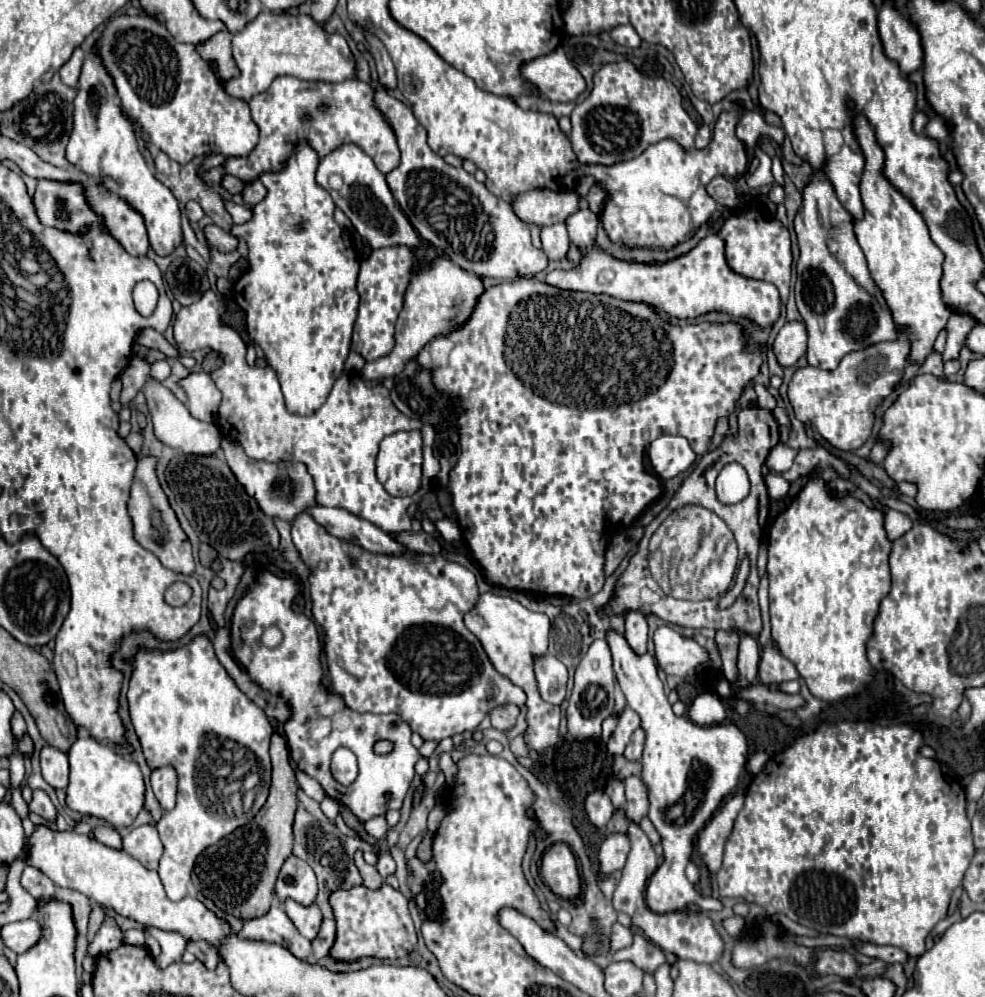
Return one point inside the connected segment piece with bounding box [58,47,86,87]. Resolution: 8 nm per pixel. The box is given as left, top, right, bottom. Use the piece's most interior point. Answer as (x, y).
(69, 72)

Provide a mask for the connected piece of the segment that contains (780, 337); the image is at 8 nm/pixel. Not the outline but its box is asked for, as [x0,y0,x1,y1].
[772,321,806,367]

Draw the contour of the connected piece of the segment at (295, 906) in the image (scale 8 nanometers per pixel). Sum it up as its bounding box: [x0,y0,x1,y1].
[284,899,322,941]

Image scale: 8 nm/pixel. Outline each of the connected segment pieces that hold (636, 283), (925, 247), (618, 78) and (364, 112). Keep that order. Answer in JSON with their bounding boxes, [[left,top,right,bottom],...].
[[546,199,782,327],[853,115,952,365],[570,60,698,165],[222,77,400,183]]

